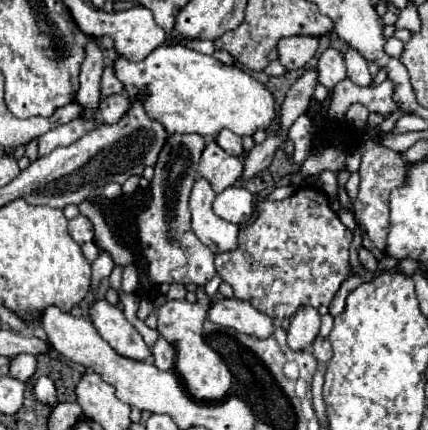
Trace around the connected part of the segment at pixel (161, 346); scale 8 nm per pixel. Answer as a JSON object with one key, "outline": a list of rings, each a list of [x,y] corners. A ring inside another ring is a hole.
{"outline":[[[160,336],[156,340],[156,344],[152,346],[152,354],[154,354],[156,368],[172,370],[172,366],[174,366],[174,346],[170,342],[166,342],[164,336]]]}

